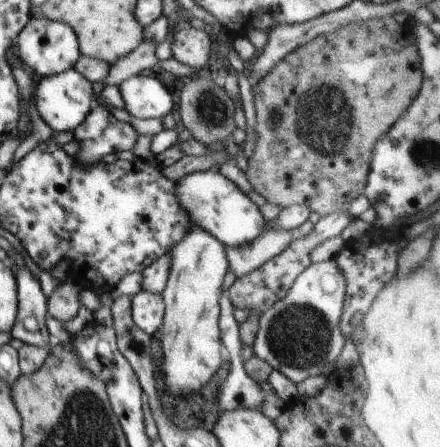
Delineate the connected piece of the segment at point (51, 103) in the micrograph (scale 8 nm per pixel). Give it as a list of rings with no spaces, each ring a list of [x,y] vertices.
[[[75,68],[43,77],[37,83],[33,95],[34,105],[41,119],[46,121],[52,131],[74,131],[85,121],[94,106],[93,85]]]

